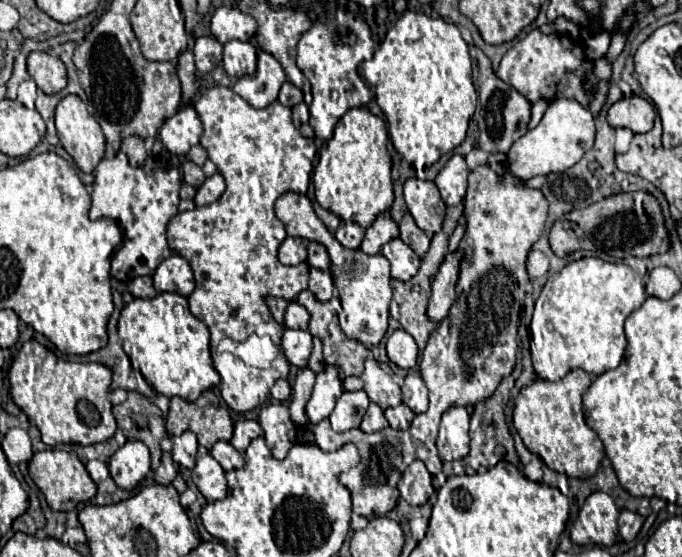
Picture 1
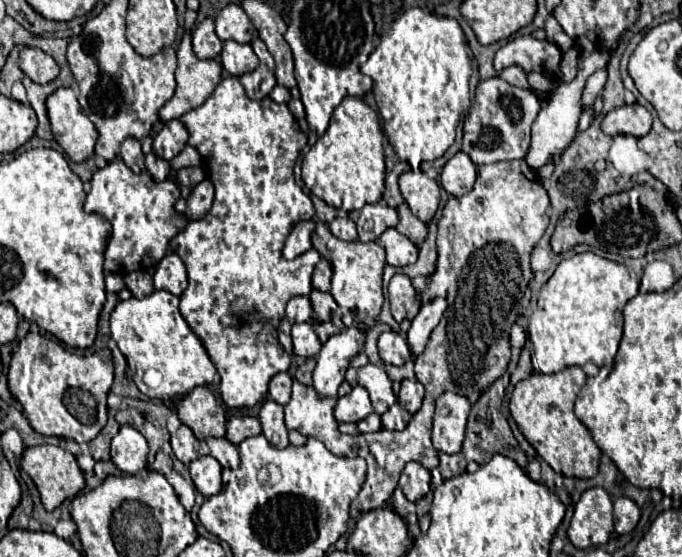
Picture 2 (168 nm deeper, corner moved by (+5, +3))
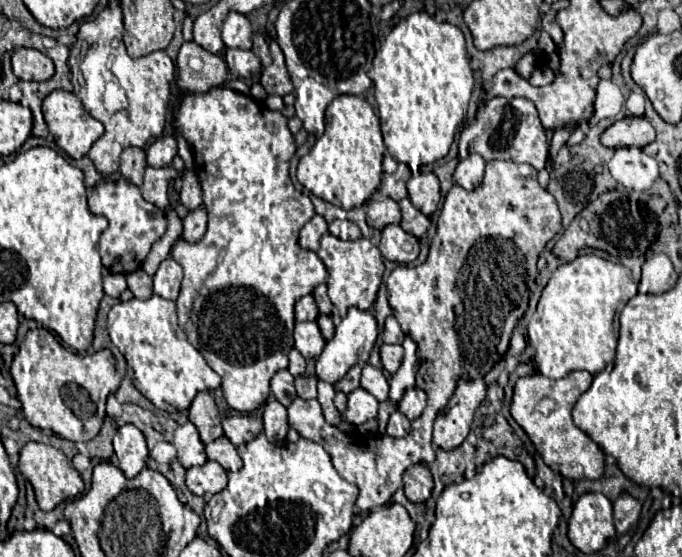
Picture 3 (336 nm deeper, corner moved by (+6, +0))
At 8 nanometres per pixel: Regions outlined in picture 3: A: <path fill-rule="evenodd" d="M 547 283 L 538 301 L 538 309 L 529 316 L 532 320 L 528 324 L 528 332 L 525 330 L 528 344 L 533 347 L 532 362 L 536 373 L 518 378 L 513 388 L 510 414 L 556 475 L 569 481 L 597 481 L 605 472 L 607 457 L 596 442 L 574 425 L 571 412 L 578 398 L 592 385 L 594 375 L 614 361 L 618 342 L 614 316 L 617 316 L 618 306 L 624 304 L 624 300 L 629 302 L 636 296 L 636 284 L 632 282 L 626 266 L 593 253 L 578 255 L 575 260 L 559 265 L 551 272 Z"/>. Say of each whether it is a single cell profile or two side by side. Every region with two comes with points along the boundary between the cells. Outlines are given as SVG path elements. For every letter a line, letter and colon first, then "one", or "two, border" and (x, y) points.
A: two, border (536, 372), (551, 378), (558, 378), (570, 371), (584, 369), (593, 375)

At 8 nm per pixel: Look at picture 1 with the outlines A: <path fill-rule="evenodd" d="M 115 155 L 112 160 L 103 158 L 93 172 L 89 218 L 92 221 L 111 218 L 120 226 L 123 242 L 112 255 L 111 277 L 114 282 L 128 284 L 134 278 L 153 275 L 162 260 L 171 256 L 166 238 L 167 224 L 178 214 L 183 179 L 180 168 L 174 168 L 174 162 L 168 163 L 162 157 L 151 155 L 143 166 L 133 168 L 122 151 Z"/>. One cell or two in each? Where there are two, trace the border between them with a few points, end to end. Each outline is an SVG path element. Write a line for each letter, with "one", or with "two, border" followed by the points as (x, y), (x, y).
A: one

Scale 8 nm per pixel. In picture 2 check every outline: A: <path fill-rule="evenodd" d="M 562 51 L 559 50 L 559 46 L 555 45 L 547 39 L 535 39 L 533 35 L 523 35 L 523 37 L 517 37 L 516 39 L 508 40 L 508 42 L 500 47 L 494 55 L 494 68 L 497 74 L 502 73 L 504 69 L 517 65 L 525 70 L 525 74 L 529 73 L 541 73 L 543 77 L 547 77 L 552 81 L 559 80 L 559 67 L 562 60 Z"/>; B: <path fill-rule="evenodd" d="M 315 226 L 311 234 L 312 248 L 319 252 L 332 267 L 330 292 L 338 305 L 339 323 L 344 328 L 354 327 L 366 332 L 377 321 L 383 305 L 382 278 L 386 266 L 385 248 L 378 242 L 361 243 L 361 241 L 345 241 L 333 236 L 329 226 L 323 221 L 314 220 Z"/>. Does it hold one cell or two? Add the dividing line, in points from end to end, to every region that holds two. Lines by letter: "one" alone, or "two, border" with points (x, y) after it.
A: one
B: one

